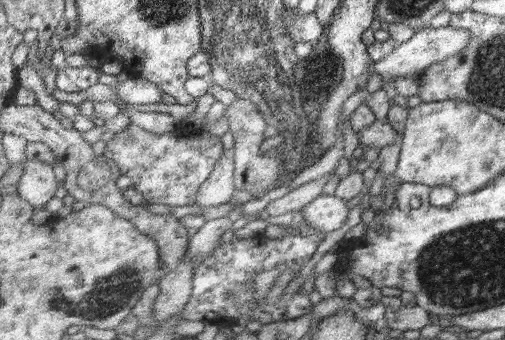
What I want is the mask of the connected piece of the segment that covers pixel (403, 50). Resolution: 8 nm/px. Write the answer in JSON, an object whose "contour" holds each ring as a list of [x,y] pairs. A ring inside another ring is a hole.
{"contour":[[[449,25],[423,28],[406,42],[399,44],[385,59],[377,61],[374,66],[377,73],[386,79],[388,85],[391,85],[395,77],[411,77],[413,74],[418,76],[426,68],[441,64],[442,61],[457,55],[471,43],[471,40],[472,31],[465,28],[454,28]]]}

